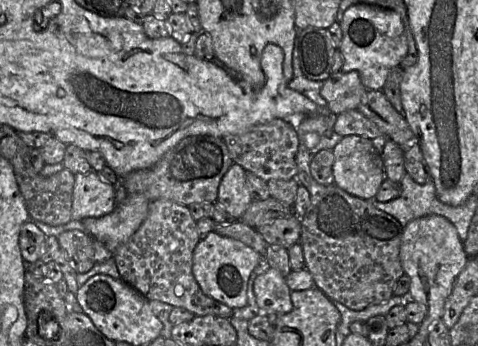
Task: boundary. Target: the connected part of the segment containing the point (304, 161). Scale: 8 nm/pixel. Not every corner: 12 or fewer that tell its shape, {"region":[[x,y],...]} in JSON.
{"region":[[336,114],[306,116],[299,138],[296,179],[311,196],[326,191],[311,175],[310,162],[342,140]]}

